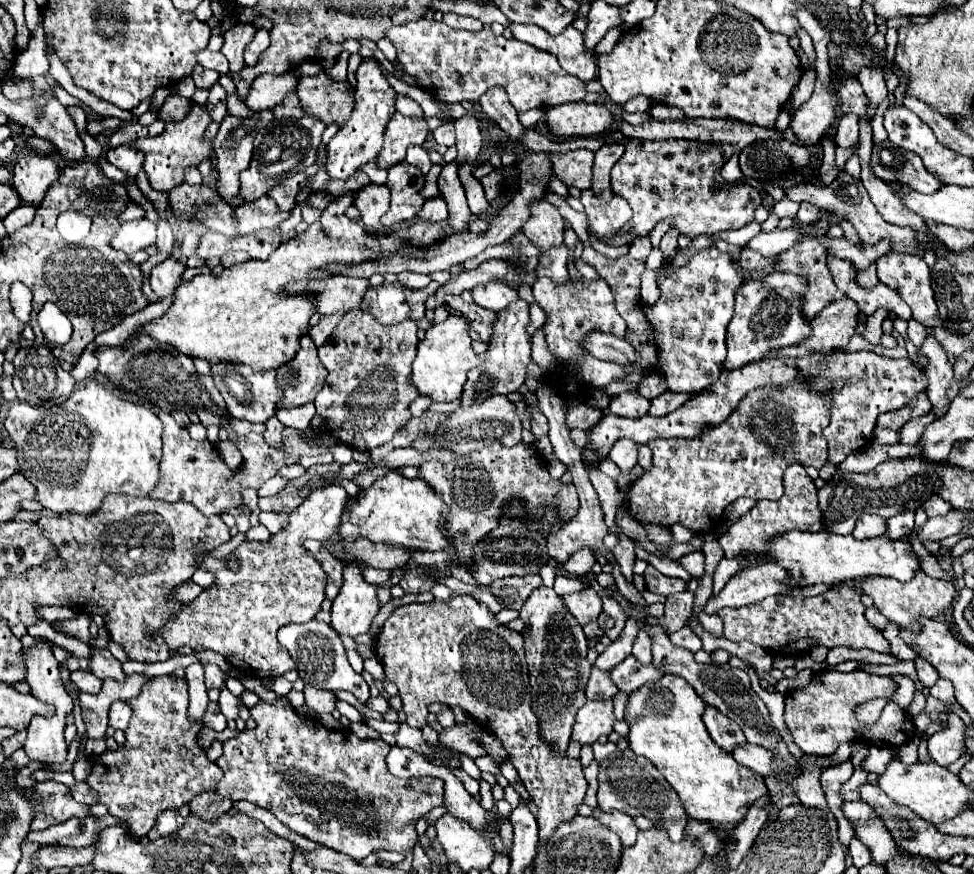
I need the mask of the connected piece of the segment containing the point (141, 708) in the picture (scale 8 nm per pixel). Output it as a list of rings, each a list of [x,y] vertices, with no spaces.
[[[170,675],[154,677],[150,683],[144,685],[138,697],[126,703],[132,707],[132,719],[128,723],[128,729],[124,731],[126,743],[118,751],[106,751],[98,759],[92,757],[92,773],[86,783],[98,793],[100,803],[110,809],[110,815],[128,823],[132,839],[140,839],[152,829],[154,819],[162,811],[178,809],[194,795],[216,789],[224,773],[220,773],[218,765],[206,757],[206,749],[198,745],[198,733],[204,723],[194,723],[192,719],[188,719],[188,687],[184,679],[174,679]]]

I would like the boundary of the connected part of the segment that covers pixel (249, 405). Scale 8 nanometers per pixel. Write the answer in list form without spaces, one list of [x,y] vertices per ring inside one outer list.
[[[232,363],[212,365],[212,379],[214,379],[220,395],[226,401],[228,413],[234,419],[244,419],[250,423],[266,423],[272,415],[276,415],[276,407],[284,399],[276,373],[278,373],[278,369],[254,373],[250,367],[244,367],[244,365],[232,365]]]

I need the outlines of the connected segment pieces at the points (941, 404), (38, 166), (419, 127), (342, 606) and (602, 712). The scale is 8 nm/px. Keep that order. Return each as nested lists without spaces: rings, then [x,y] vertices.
[[[932,331],[926,335],[920,351],[926,355],[928,359],[928,365],[926,365],[926,371],[924,375],[928,375],[928,397],[932,401],[932,407],[934,411],[942,417],[946,413],[946,389],[950,387],[952,379],[954,379],[954,373],[952,373],[952,363],[944,351],[944,347],[940,345],[938,339],[934,339]]]
[[[22,153],[14,167],[12,185],[22,199],[22,205],[40,207],[48,187],[58,179],[58,175],[60,167],[56,163],[56,157],[40,159],[38,155]]]
[[[394,113],[386,127],[384,147],[378,155],[378,167],[388,169],[392,163],[402,163],[408,145],[422,145],[428,137],[428,125],[424,117],[404,117]]]
[[[352,561],[344,567],[344,583],[332,601],[332,627],[338,633],[356,637],[370,629],[372,619],[380,609],[376,585],[368,583],[362,567]]]
[[[612,699],[586,701],[574,721],[572,739],[576,739],[580,745],[592,745],[594,741],[598,741],[598,737],[610,735],[614,731],[614,721],[616,717]]]

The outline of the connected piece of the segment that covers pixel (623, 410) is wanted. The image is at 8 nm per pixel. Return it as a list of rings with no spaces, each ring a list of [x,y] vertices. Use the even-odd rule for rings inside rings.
[[[618,395],[612,399],[608,411],[616,415],[624,415],[624,417],[638,417],[638,415],[644,415],[648,407],[650,407],[650,401],[644,399],[642,395]]]

